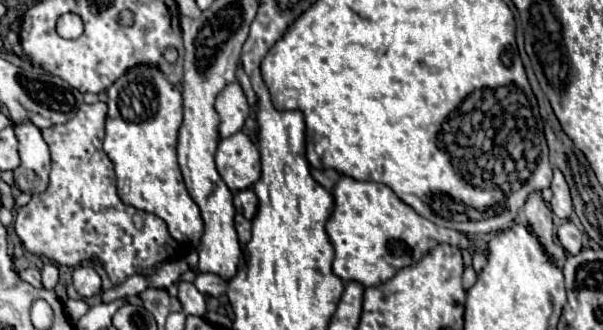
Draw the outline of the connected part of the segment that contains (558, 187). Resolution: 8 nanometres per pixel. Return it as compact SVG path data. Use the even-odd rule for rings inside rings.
M553 168L553 182L551 182L551 190L553 190L553 198L549 202L551 210L555 216L559 218L569 218L573 214L573 204L571 204L571 196L569 196L569 186L563 178L563 174Z

